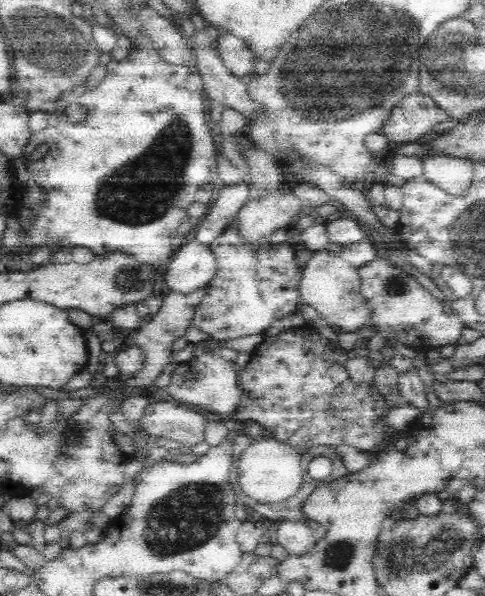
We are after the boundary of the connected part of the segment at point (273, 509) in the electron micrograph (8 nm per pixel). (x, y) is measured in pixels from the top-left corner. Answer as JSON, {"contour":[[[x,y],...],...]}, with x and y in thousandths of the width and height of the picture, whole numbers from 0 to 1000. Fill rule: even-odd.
{"contour":[[[687,782],[685,792],[672,805],[660,805],[656,809],[643,804],[637,797],[625,799],[625,812],[610,829],[588,836],[577,842],[563,844],[540,844],[524,839],[524,836],[509,834],[503,829],[503,824],[497,822],[495,814],[491,814],[487,792],[472,795],[472,809],[489,832],[489,842],[513,849],[515,852],[524,852],[532,862],[538,862],[542,876],[602,872],[625,876],[627,879],[643,879],[643,883],[647,883],[647,876],[639,876],[639,871],[621,857],[623,844],[660,812],[680,810],[687,805],[707,802],[711,795],[713,789],[709,789],[705,782],[701,782],[701,785],[697,785],[697,782]]]}

